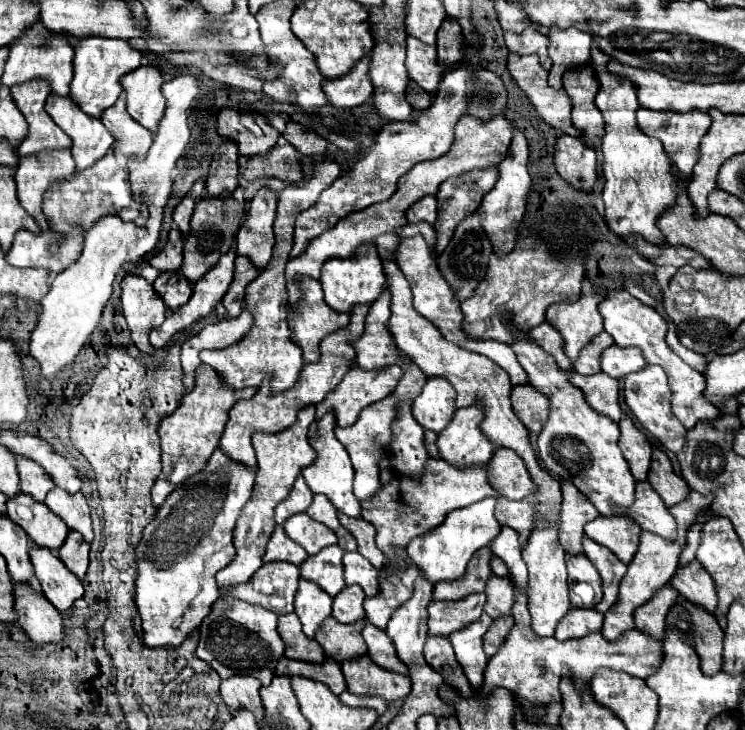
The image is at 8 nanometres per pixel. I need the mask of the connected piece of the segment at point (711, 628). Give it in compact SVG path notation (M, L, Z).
M683 597L677 599L677 603L685 603L683 607L691 613L693 619L693 645L697 655L701 657L701 671L705 675L715 675L715 673L727 673L721 671L723 667L723 631L715 619L715 615L709 615L705 609L695 607L693 603L685 601Z

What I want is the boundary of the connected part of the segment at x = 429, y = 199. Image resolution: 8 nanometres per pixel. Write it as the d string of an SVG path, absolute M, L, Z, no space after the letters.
M427 195L425 199L419 199L413 207L409 207L407 211L407 221L409 223L419 223L419 221L427 221L427 223L435 223L437 219L437 201L433 195Z

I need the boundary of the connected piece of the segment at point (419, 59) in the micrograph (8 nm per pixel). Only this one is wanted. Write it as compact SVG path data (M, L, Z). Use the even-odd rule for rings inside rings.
M407 37L407 73L409 79L415 81L419 87L423 87L429 93L435 93L439 89L439 81L443 77L441 67L435 61L435 47L421 43L415 37Z

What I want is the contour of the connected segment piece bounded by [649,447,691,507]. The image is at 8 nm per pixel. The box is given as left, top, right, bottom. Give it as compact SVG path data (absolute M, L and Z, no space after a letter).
M657 447L653 449L653 461L651 461L651 469L649 469L649 483L661 495L661 499L667 507L673 507L673 505L685 501L689 491L691 491L689 485L685 483L685 479L681 479L679 475L673 473L671 461Z

